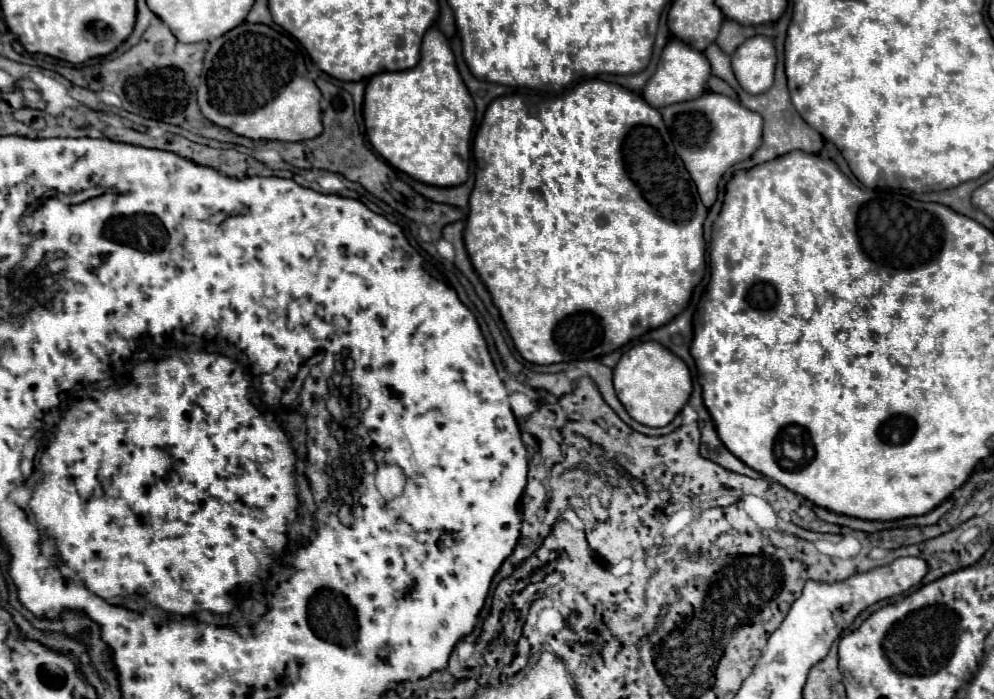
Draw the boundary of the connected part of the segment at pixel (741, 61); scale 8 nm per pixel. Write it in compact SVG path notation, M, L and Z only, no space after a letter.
M752 36L732 54L732 68L748 94L762 94L774 82L776 48L766 36Z

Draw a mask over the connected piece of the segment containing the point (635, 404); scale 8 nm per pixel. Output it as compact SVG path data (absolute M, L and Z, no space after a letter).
M642 342L624 352L614 368L614 388L628 414L646 426L666 426L692 394L692 374L682 358L658 342Z

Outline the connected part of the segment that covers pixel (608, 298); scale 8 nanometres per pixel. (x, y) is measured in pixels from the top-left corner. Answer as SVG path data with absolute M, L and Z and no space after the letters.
M586 80L572 92L556 98L526 102L520 96L502 96L494 100L484 114L484 122L474 138L474 156L476 162L486 162L486 166L478 172L476 186L470 194L470 214L464 230L464 242L476 272L490 290L492 300L514 340L514 346L524 360L530 360L534 364L554 364L590 360L610 354L628 344L632 338L640 338L648 330L660 328L676 318L690 300L692 290L702 282L706 272L706 242L702 236L702 226L708 208L702 204L696 186L688 170L684 168L684 162L678 158L674 146L670 144L662 114L646 104L640 94L618 84Z

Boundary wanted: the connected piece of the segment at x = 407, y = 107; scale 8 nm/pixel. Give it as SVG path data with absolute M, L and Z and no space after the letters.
M430 28L424 34L422 42L422 58L420 62L404 72L380 72L368 80L366 86L363 115L366 124L366 134L372 148L396 170L408 174L410 178L424 182L428 186L452 188L460 186L468 178L468 162L470 162L470 134L474 126L474 100L462 82L454 54L448 46L446 36Z

